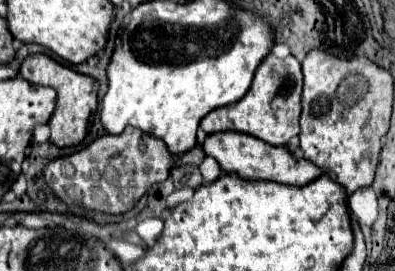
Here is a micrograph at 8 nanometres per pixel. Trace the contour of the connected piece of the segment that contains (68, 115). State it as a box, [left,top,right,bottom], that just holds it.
[20,53,98,147]

